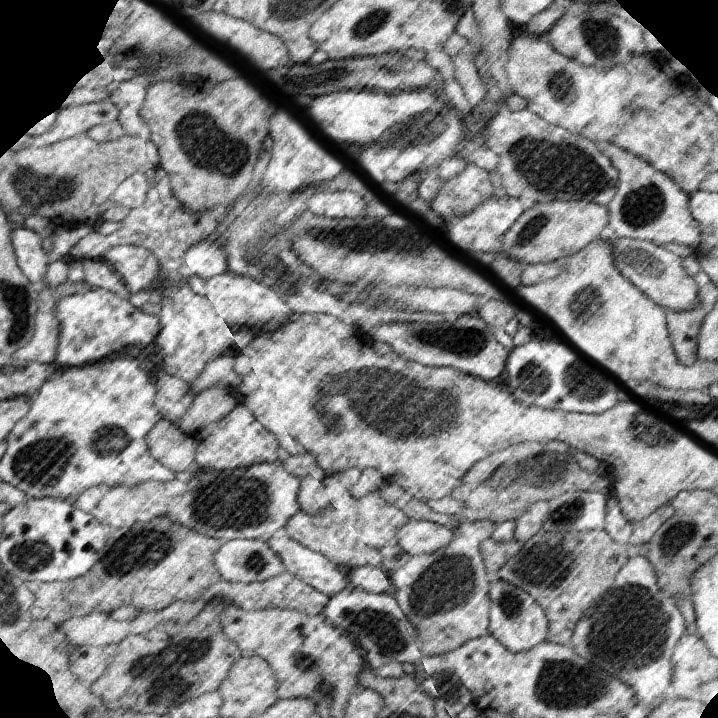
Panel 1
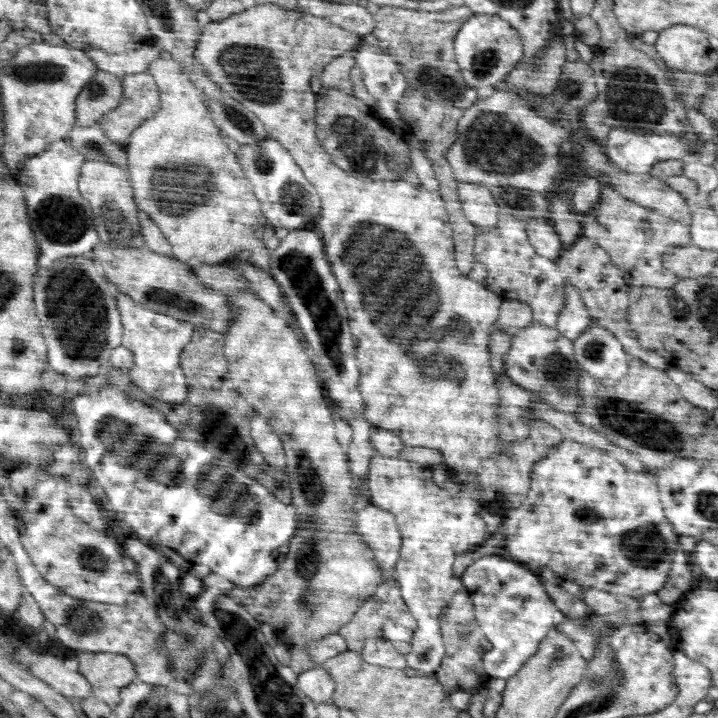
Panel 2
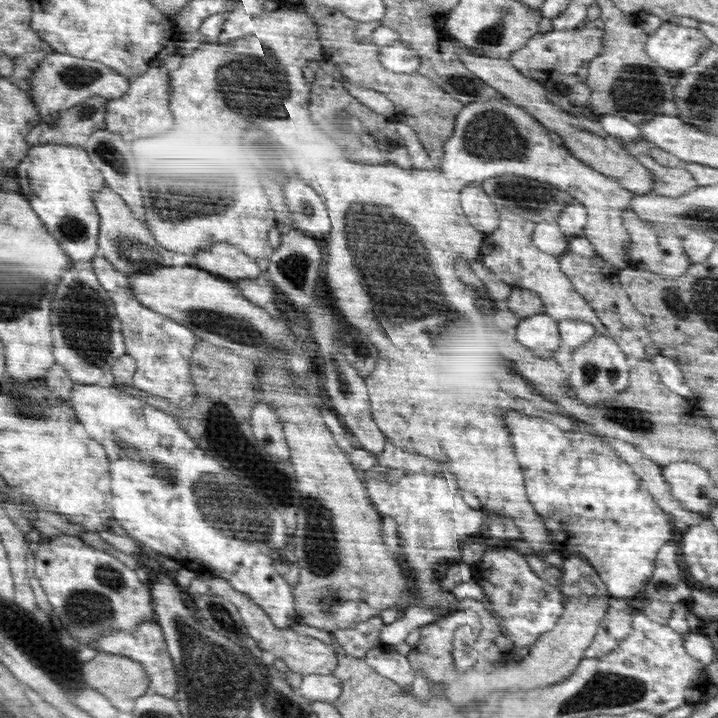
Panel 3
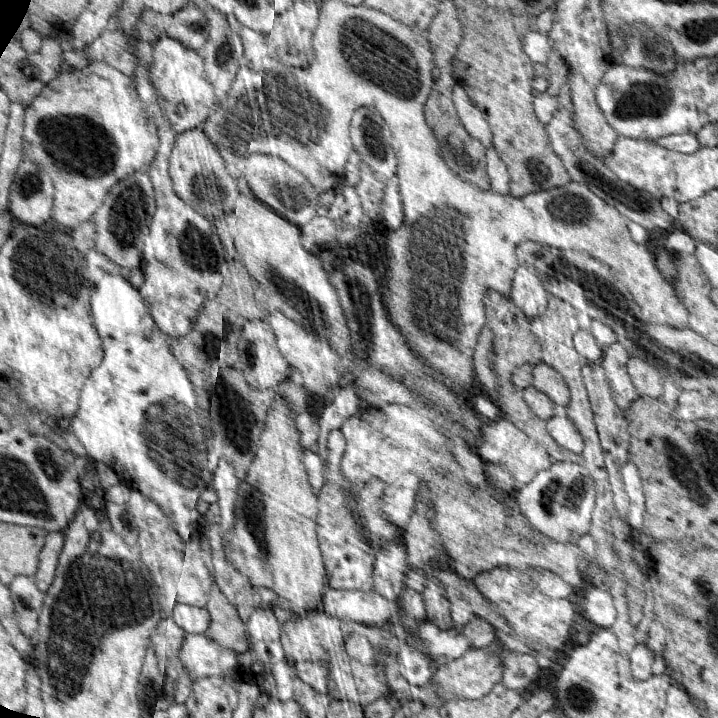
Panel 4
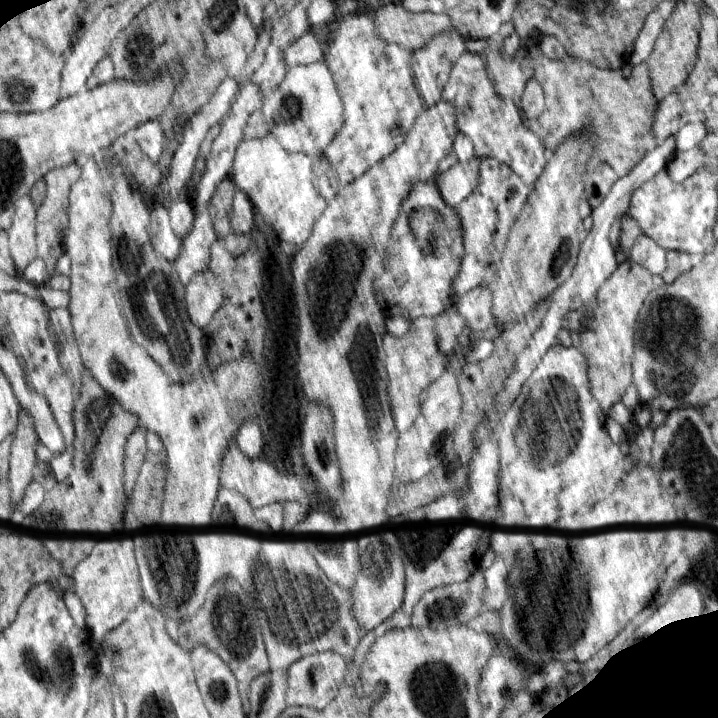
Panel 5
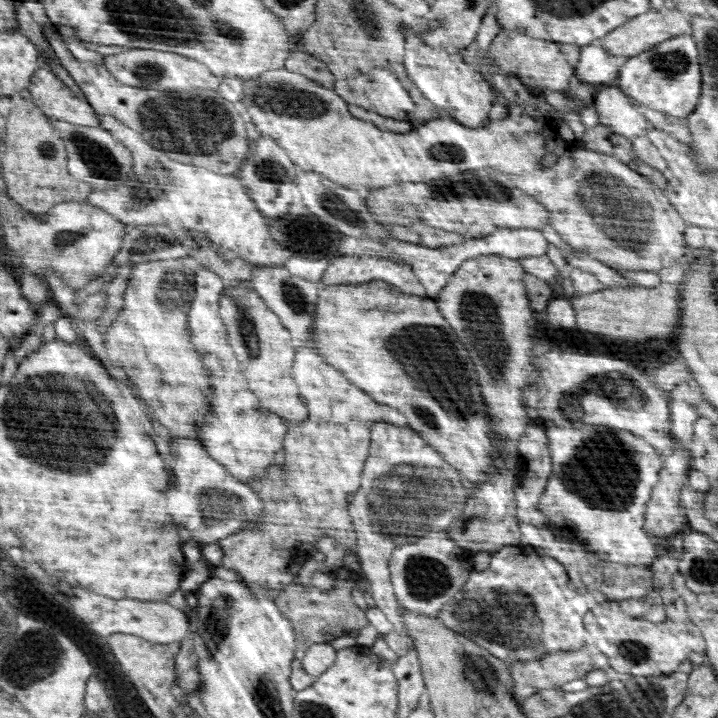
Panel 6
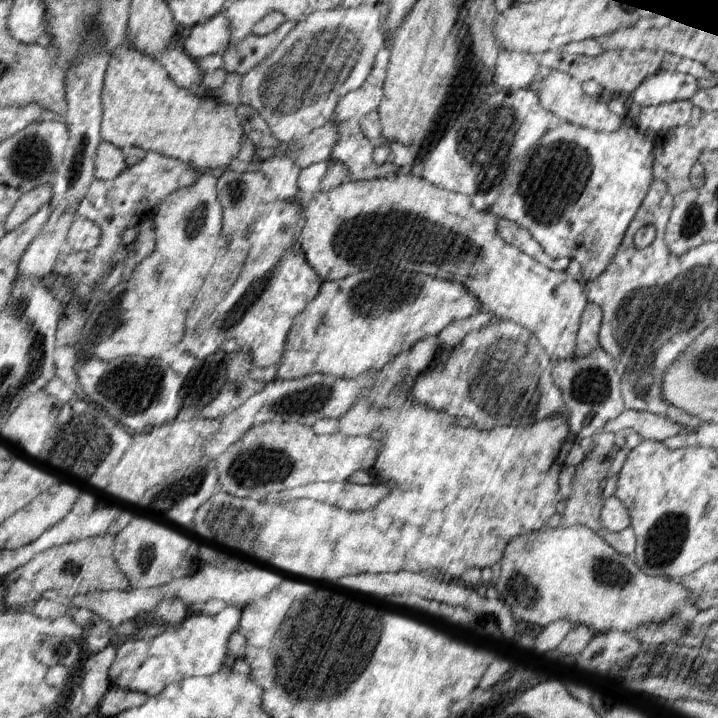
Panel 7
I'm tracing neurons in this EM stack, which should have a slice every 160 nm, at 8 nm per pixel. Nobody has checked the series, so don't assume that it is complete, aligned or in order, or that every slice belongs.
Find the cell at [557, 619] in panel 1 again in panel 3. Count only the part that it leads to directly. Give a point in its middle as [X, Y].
[426, 30]

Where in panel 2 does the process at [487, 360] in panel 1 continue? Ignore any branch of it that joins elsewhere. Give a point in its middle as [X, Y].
[299, 263]

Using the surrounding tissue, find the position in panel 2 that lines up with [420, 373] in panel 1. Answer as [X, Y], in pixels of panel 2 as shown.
[353, 291]

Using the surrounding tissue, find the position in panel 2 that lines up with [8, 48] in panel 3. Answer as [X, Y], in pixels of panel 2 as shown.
[5, 39]

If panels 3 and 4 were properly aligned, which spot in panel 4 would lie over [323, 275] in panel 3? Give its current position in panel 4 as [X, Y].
[365, 248]

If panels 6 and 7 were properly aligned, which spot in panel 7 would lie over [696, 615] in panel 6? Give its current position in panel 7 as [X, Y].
[717, 137]

